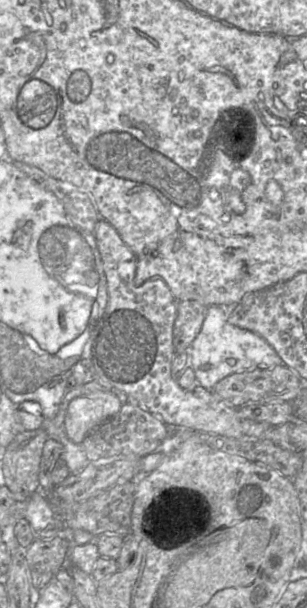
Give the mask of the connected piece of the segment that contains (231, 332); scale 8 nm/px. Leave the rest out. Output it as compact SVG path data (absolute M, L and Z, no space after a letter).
M214 305L207 308L200 332L187 353L197 384L207 390L213 390L220 380L233 373L269 369L282 364L281 358L261 336L234 326L228 320L228 313L222 307Z

